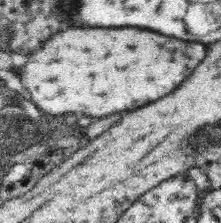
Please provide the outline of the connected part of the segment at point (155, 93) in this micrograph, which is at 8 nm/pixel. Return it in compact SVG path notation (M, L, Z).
M77 29L51 37L43 49L35 55L29 55L27 63L19 69L19 77L25 89L31 93L31 99L49 115L61 113L85 113L89 117L105 117L111 113L131 111L145 103L157 101L171 93L203 61L205 45L187 43L173 37L163 37L145 29Z

